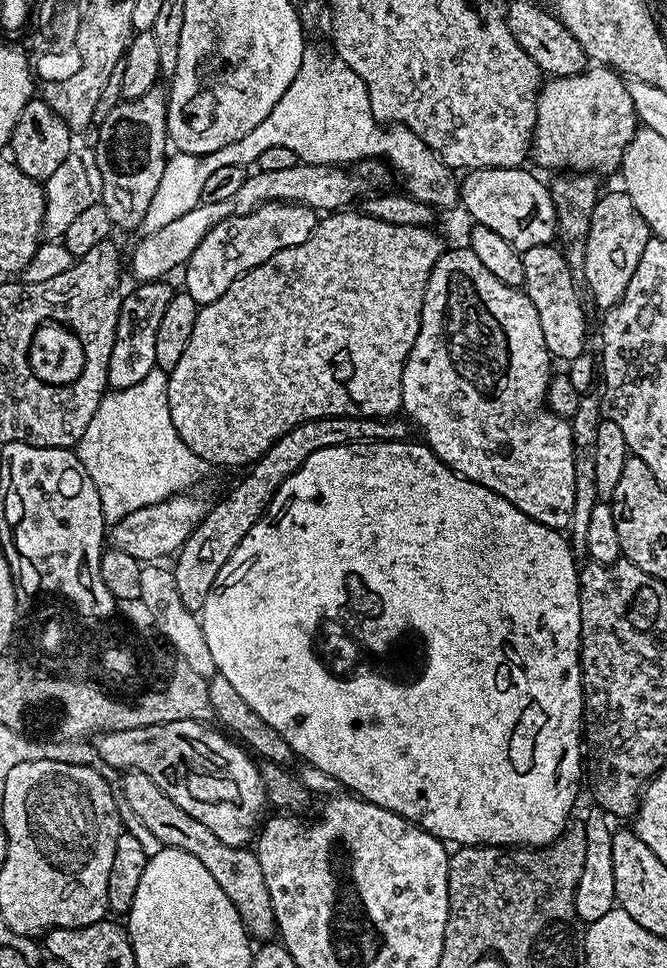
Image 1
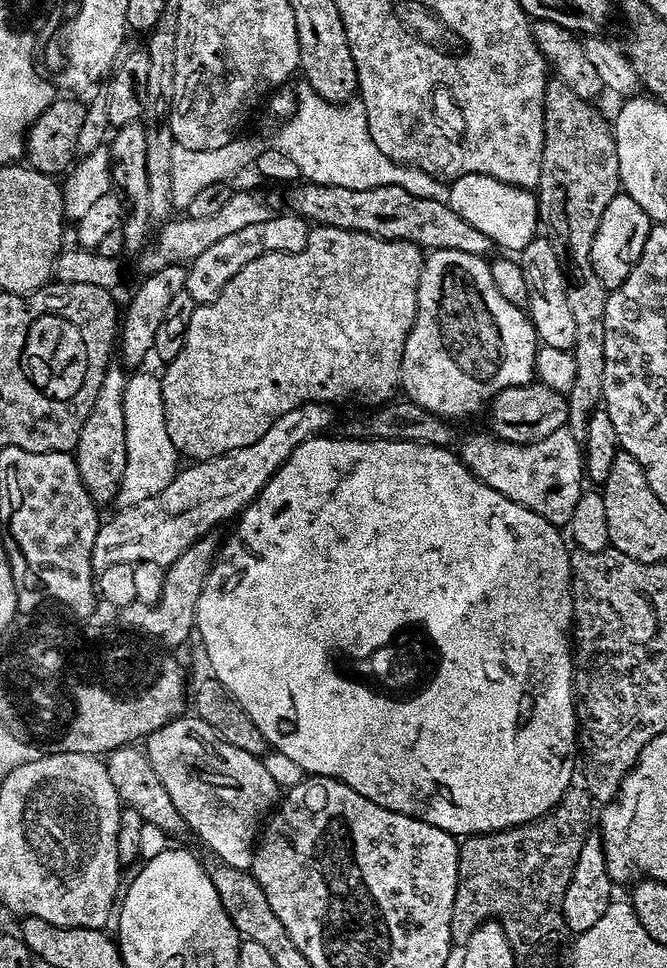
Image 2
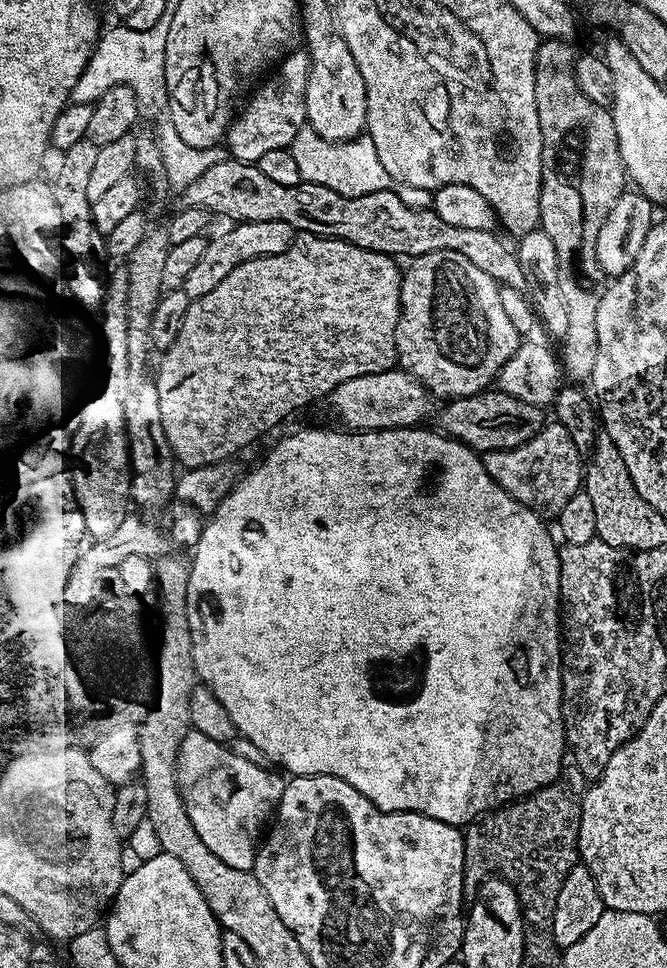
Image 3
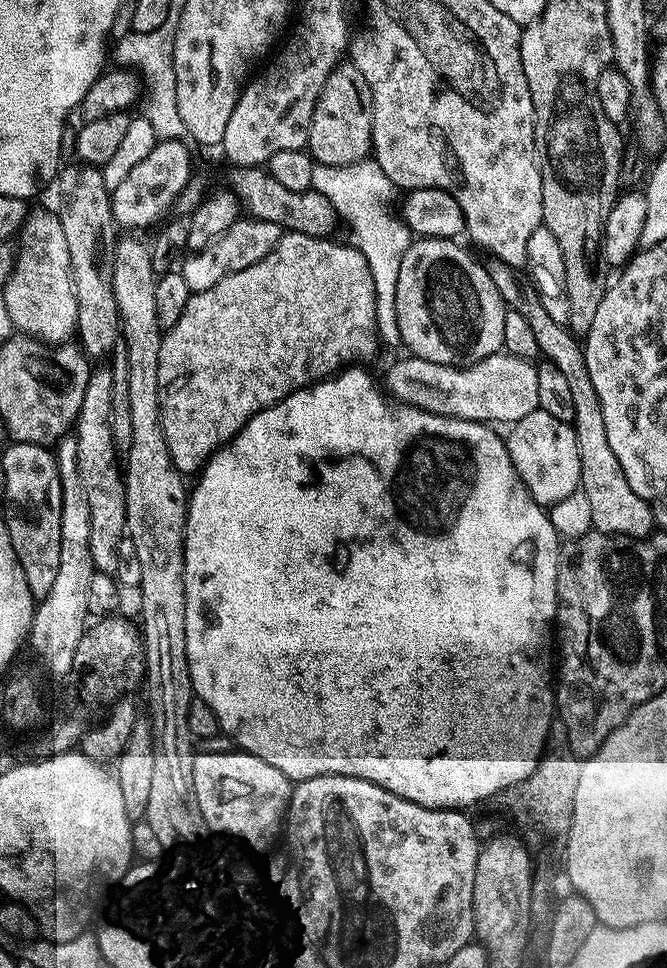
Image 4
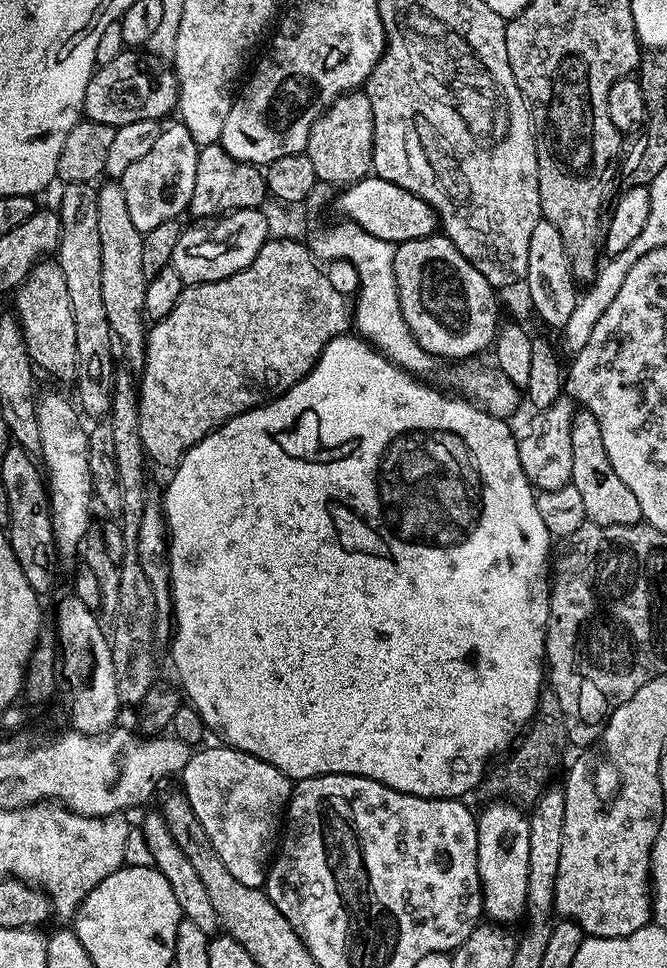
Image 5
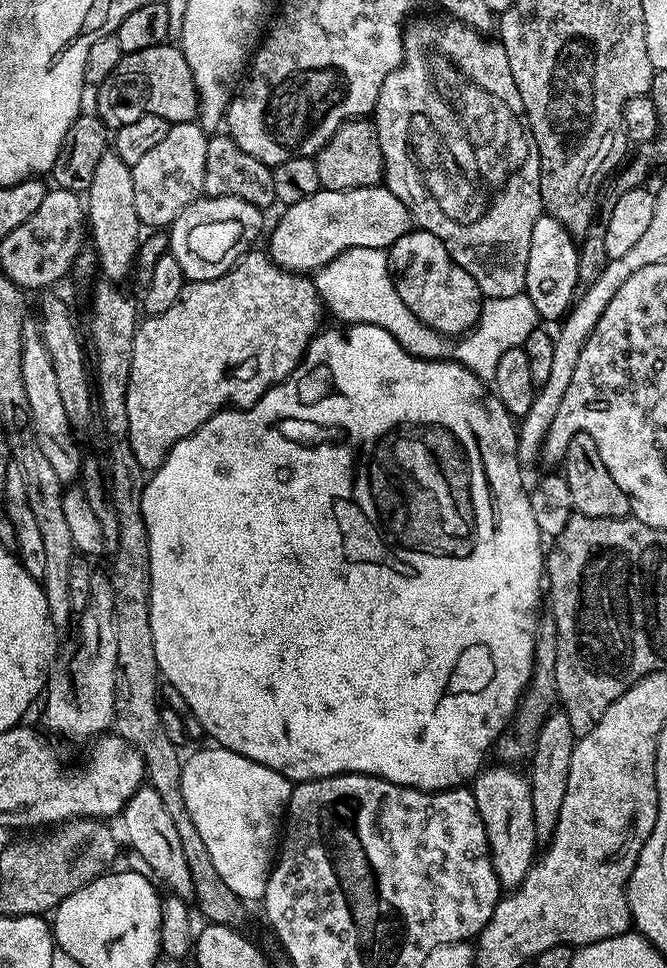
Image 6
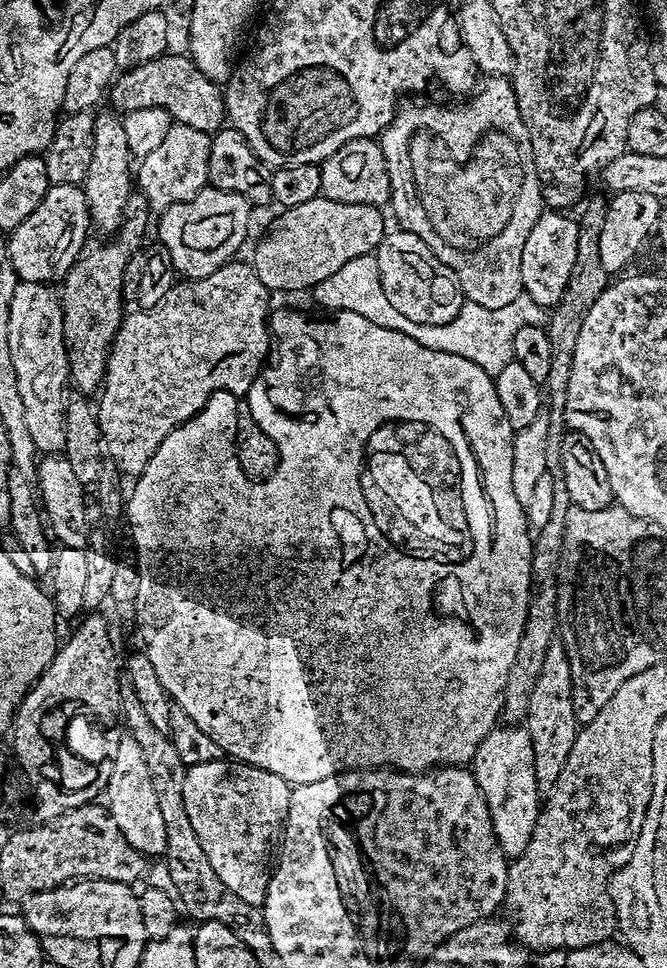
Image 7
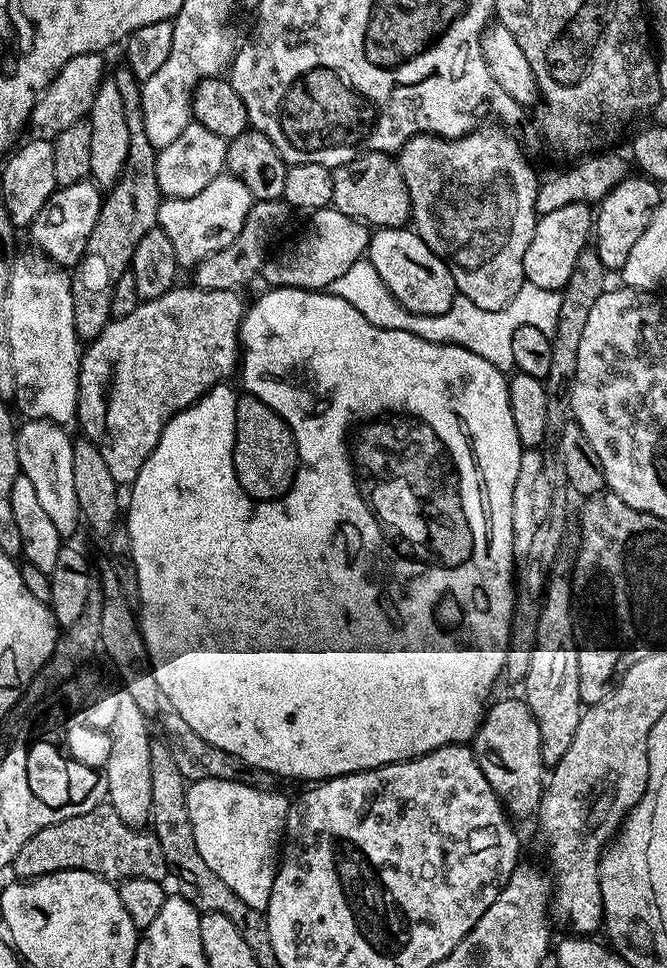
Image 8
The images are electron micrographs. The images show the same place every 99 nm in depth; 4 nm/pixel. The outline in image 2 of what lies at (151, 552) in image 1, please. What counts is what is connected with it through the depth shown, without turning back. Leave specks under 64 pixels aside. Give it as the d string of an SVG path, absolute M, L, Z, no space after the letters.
M306 403L298 406L294 410L286 410L258 442L250 442L250 446L242 446L238 450L230 450L226 454L218 454L209 460L197 460L189 463L189 468L181 467L176 476L158 494L146 498L129 508L120 508L112 517L105 519L101 523L98 534L94 538L94 547L91 550L91 566L93 573L99 574L106 570L106 566L118 566L119 564L141 564L142 562L158 562L165 566L174 562L198 538L209 535L223 520L231 521L239 517L240 513L256 499L257 494L266 486L266 482L276 469L282 467L286 458L302 442L309 438L318 436L329 431L328 427L332 424L332 404Z

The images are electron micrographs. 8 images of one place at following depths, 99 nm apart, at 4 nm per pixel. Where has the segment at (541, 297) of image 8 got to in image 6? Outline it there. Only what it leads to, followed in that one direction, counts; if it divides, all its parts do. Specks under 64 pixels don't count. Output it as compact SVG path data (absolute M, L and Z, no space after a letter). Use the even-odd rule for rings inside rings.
M348 248L325 264L314 276L323 307L345 325L373 324L386 330L411 356L418 360L438 360L445 355L445 337L427 328L402 302L394 283L390 256L382 248ZM526 294L510 298L485 299L476 327L463 338L455 341L455 344L457 343L455 359L473 372L478 379L491 382L498 370L498 358L502 358L502 354L506 354L506 350L521 347L526 337L537 327L538 317Z

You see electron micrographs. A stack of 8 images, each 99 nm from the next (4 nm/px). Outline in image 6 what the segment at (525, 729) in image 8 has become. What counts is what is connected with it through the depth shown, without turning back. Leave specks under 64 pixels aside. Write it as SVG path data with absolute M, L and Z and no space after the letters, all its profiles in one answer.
M499 766L500 768L488 768L476 773L470 784L472 797L476 799L476 808L486 830L488 839L488 857L492 860L492 869L496 875L496 881L501 889L515 890L519 888L529 869L532 868L538 841L536 839L536 819L534 818L534 806L532 805L532 790L527 779L519 776L517 769L512 766Z

